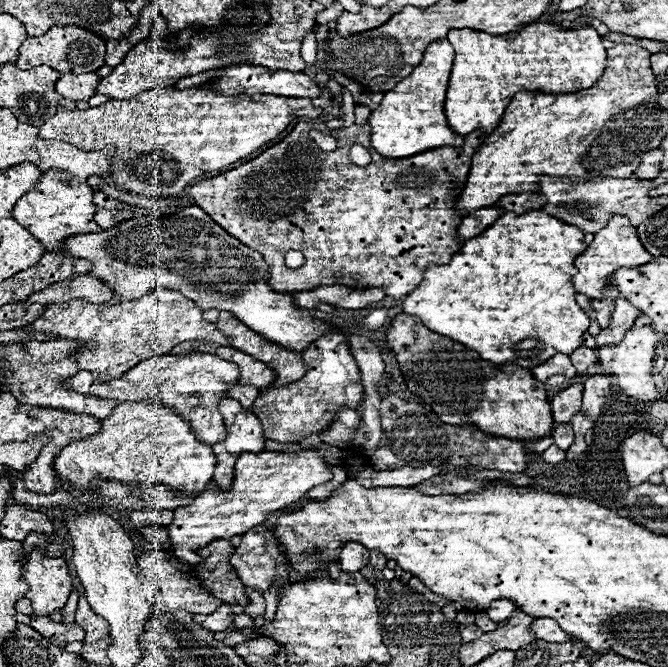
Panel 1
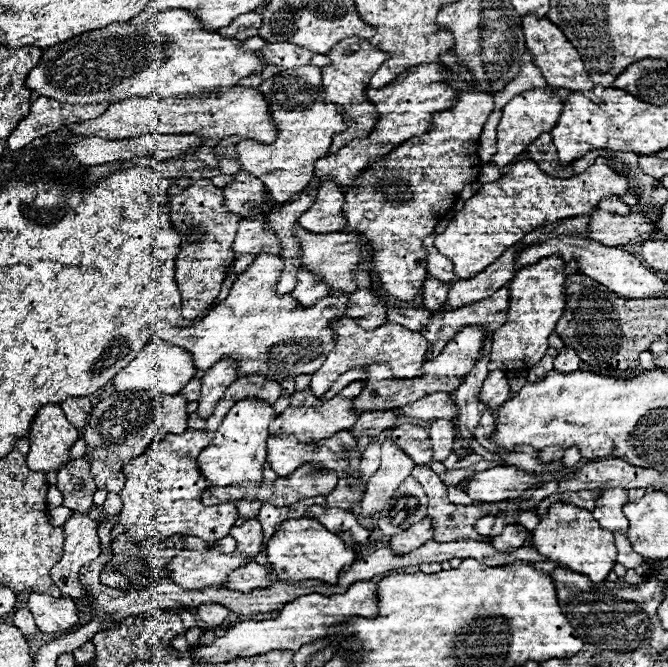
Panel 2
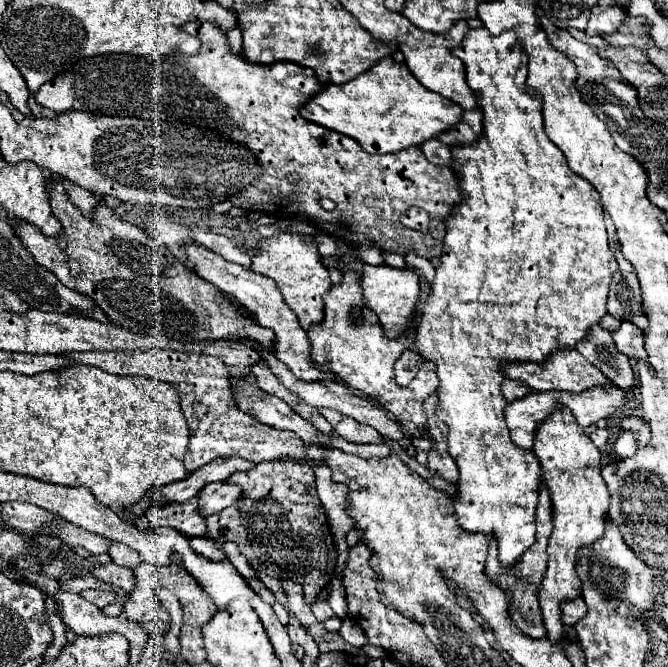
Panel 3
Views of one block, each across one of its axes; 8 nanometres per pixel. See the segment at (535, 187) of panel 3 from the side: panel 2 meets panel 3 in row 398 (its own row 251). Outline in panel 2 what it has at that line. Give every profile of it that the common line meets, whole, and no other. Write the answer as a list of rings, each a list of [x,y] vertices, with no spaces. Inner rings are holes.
[[[598,156],[586,172],[574,174],[566,180],[548,176],[532,160],[522,160],[516,162],[496,182],[484,184],[454,216],[448,228],[436,236],[434,248],[454,262],[454,274],[458,276],[458,280],[474,278],[492,262],[496,262],[496,258],[500,258],[510,246],[520,242],[524,234],[530,234],[564,218],[586,214],[598,206],[602,196],[622,196],[628,186],[628,178],[608,166],[602,156]]]

